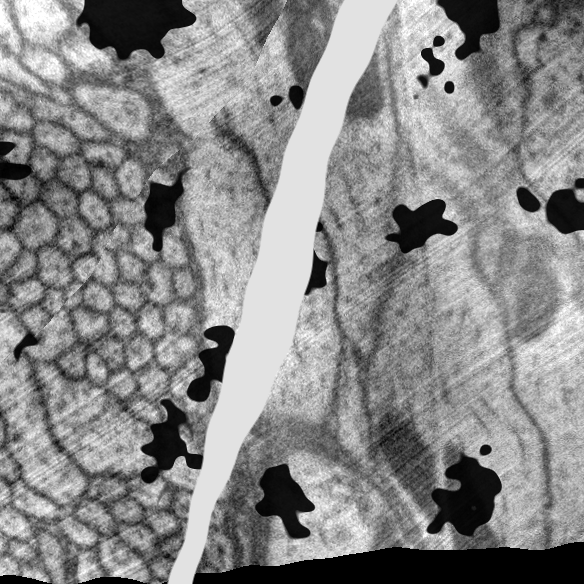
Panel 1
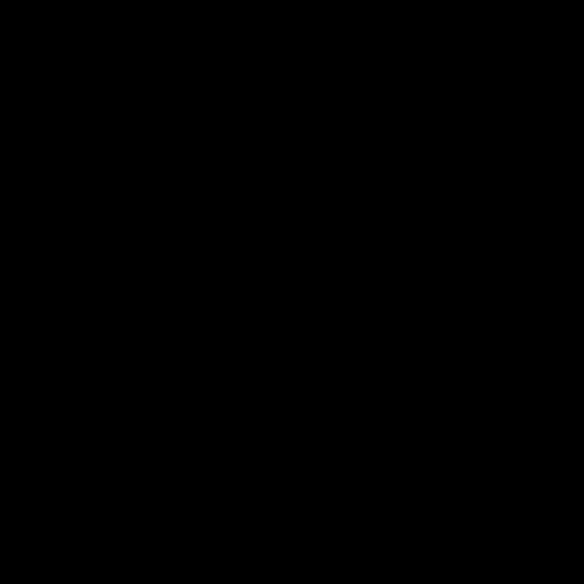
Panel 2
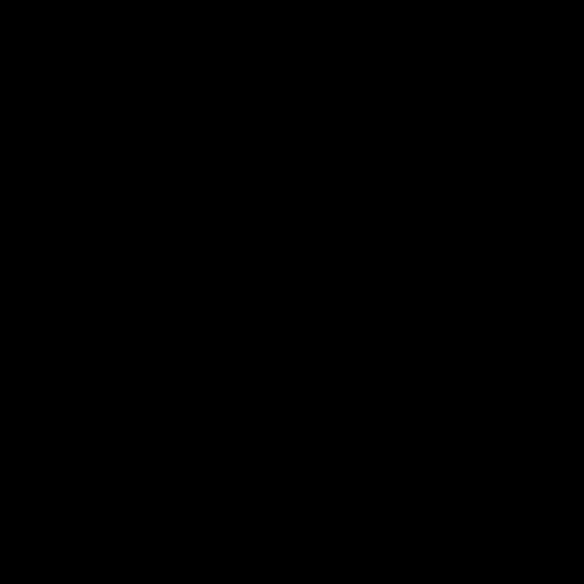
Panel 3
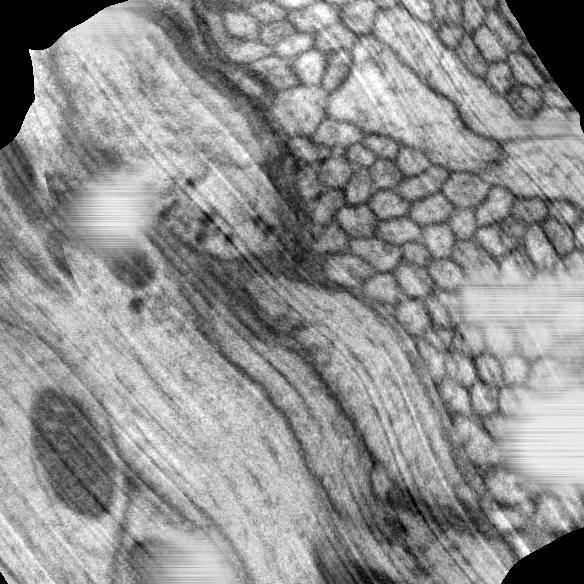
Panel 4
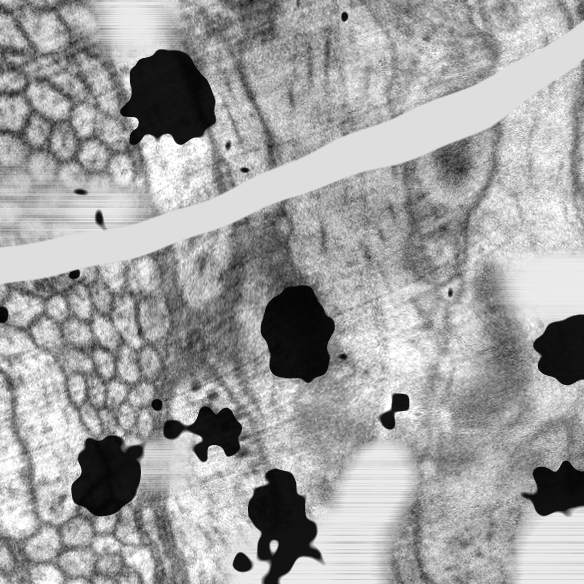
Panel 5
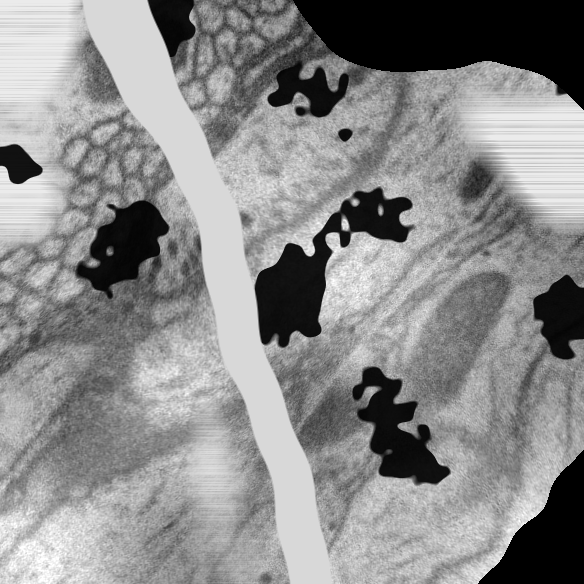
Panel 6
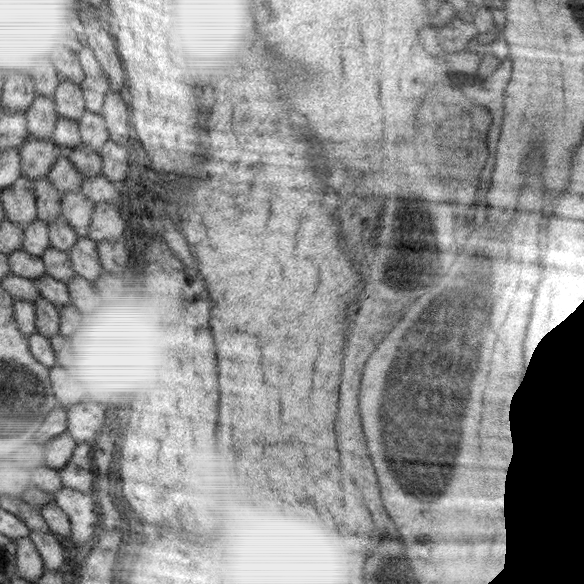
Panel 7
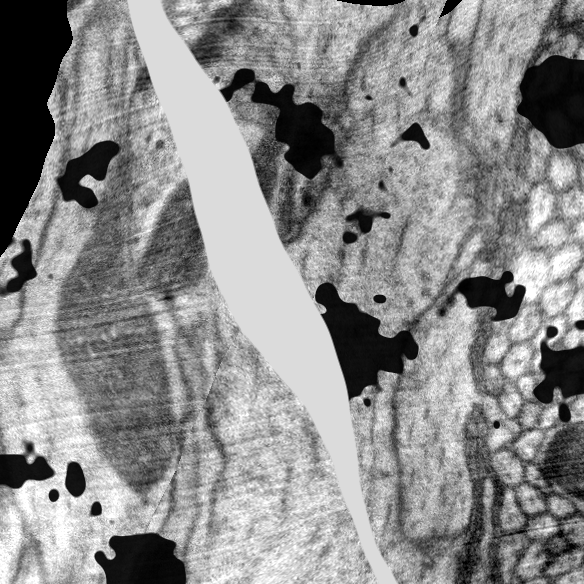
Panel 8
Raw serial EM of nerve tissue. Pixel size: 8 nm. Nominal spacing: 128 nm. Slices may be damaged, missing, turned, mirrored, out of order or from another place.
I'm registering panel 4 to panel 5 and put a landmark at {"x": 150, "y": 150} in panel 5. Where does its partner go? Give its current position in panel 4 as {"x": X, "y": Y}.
{"x": 419, "y": 393}

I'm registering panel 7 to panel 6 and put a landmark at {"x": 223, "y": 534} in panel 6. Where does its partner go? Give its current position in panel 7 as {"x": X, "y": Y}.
{"x": 416, "y": 146}

